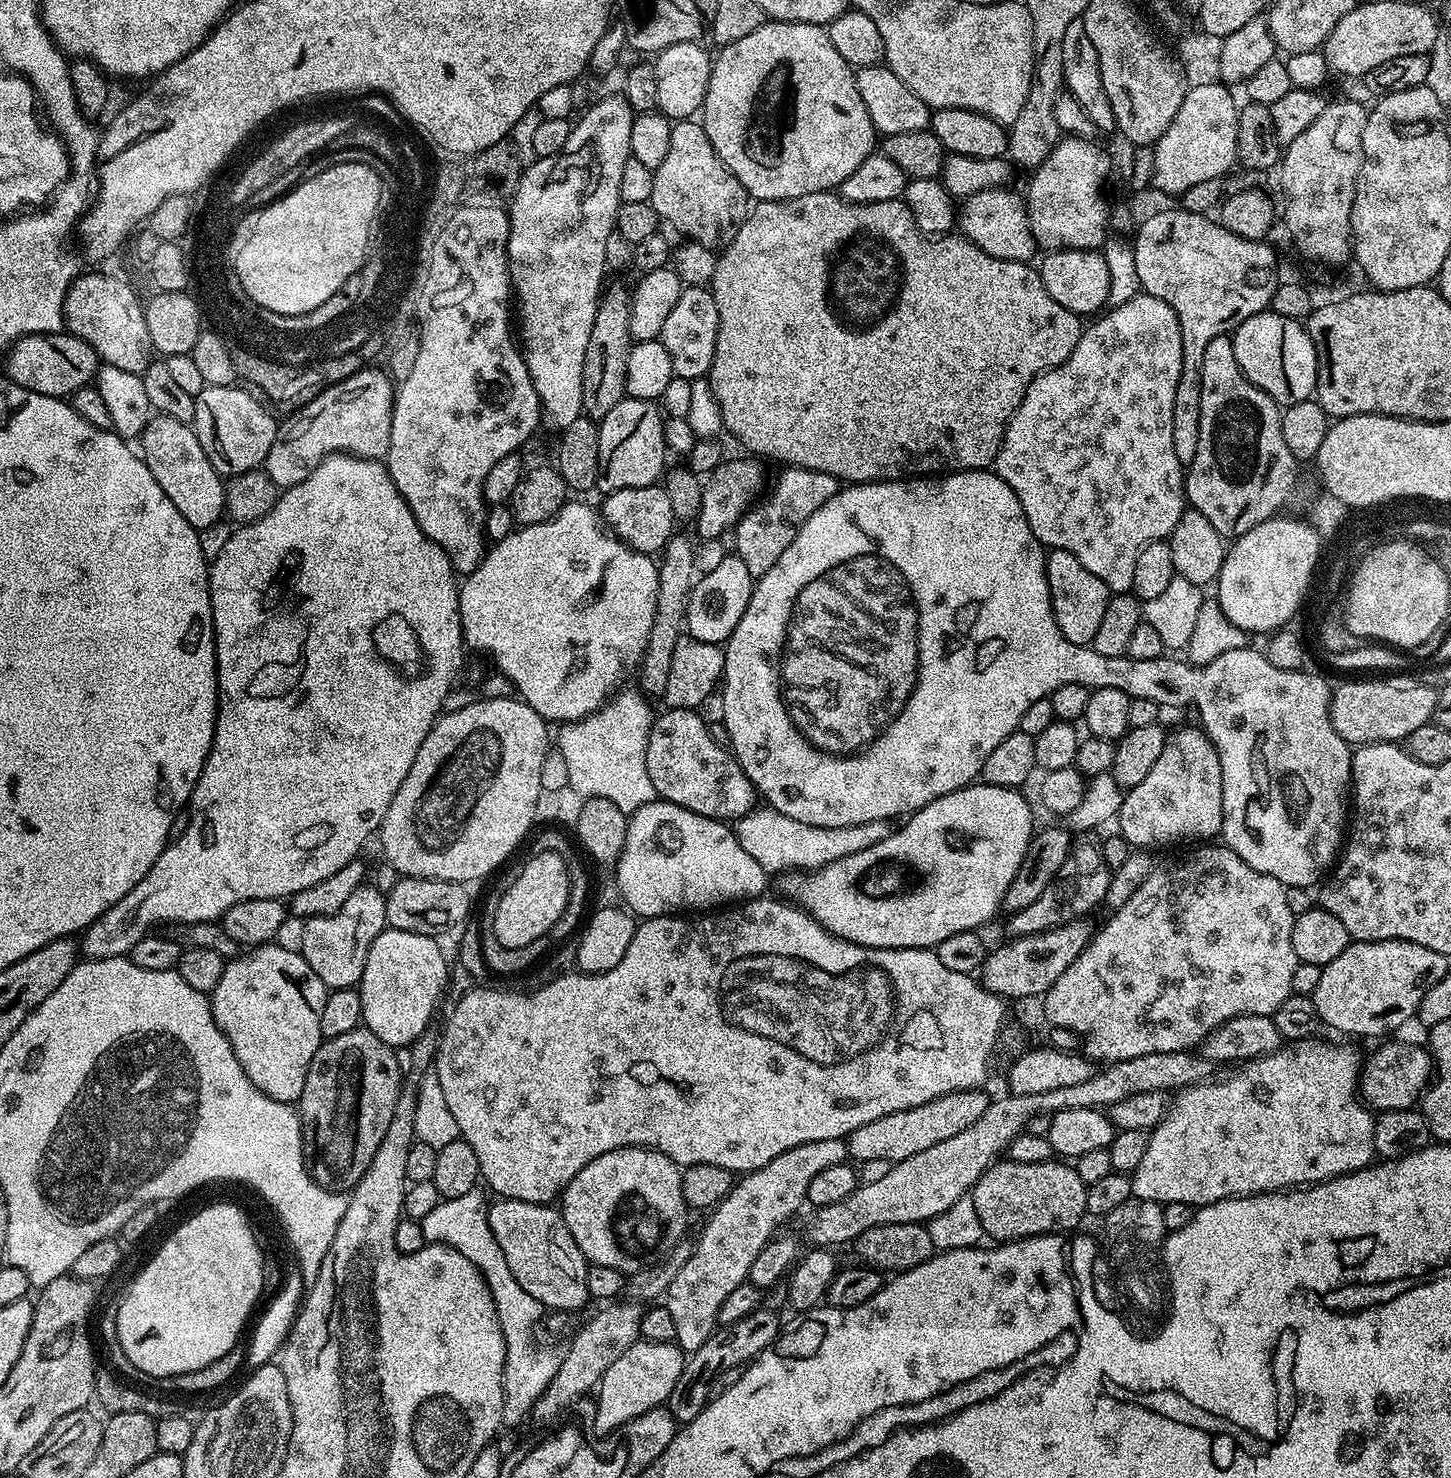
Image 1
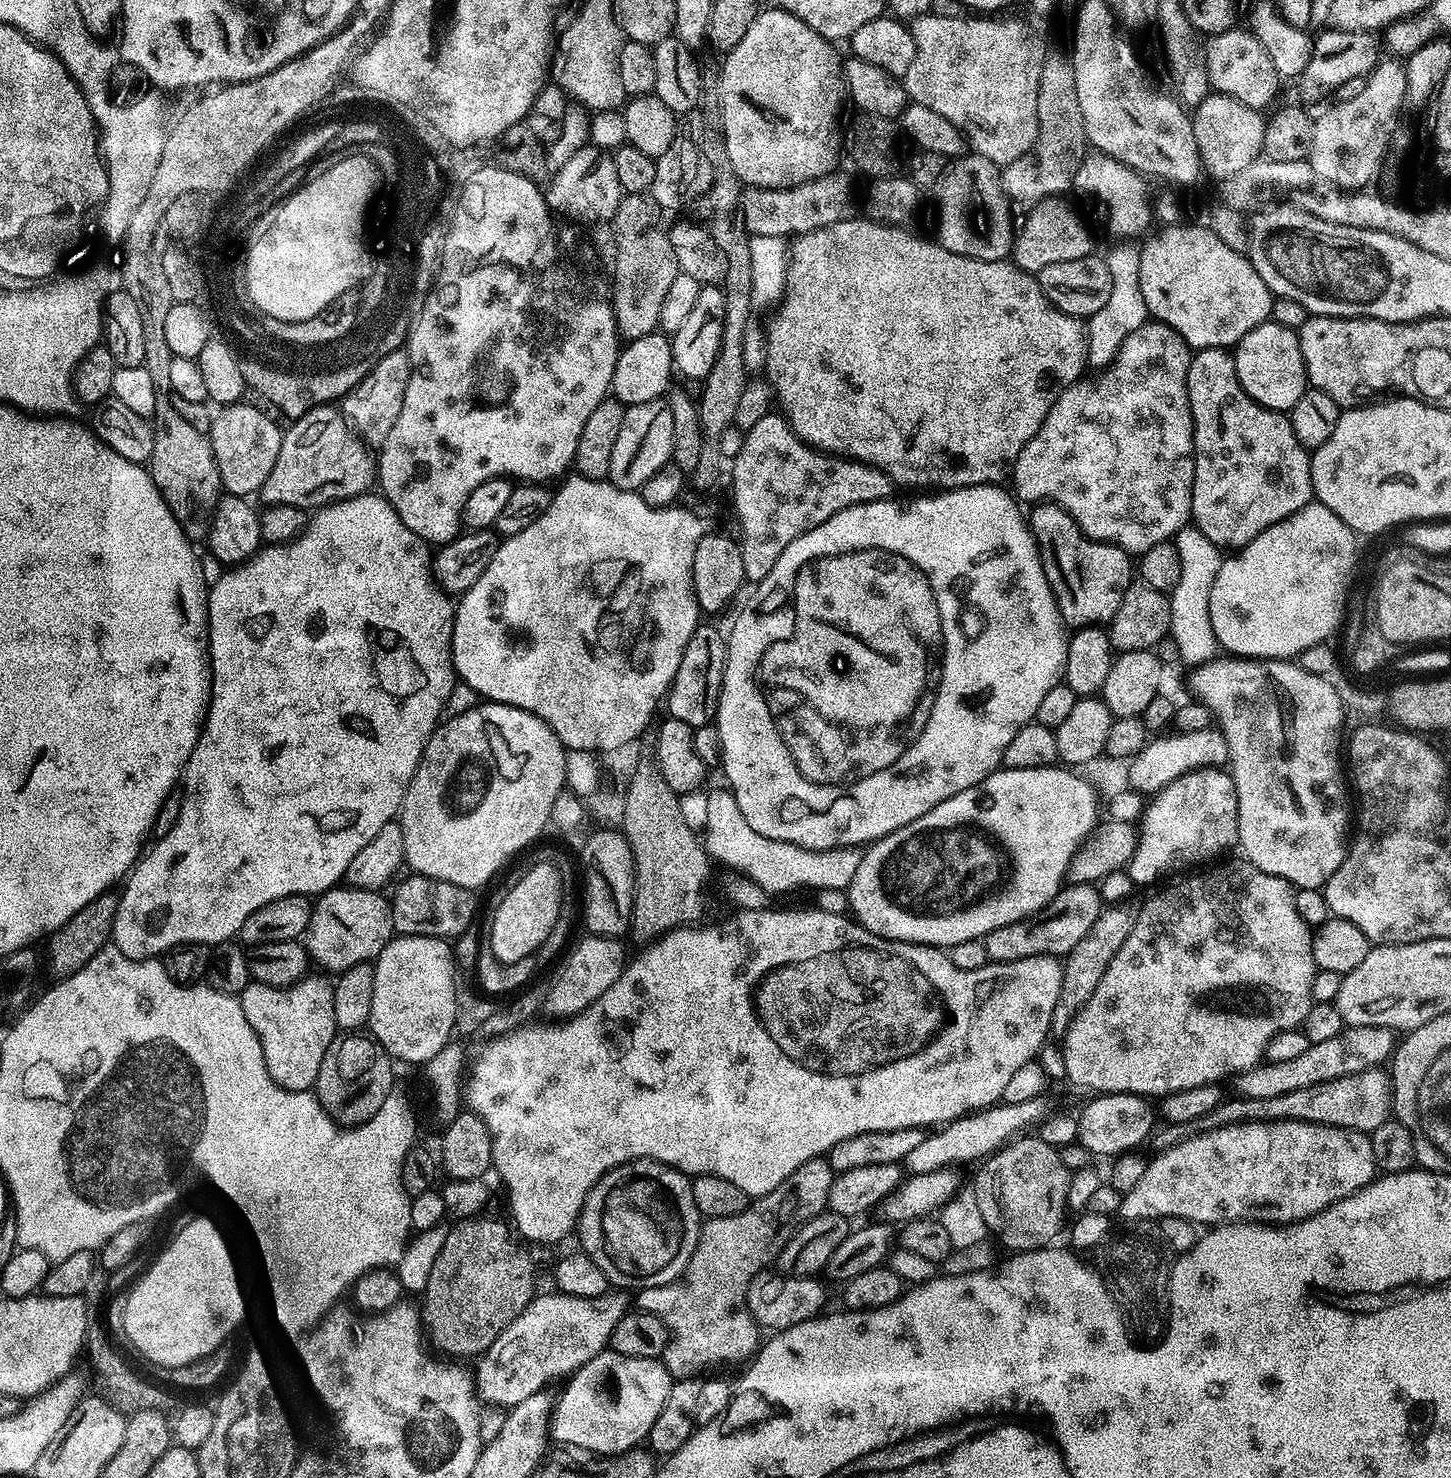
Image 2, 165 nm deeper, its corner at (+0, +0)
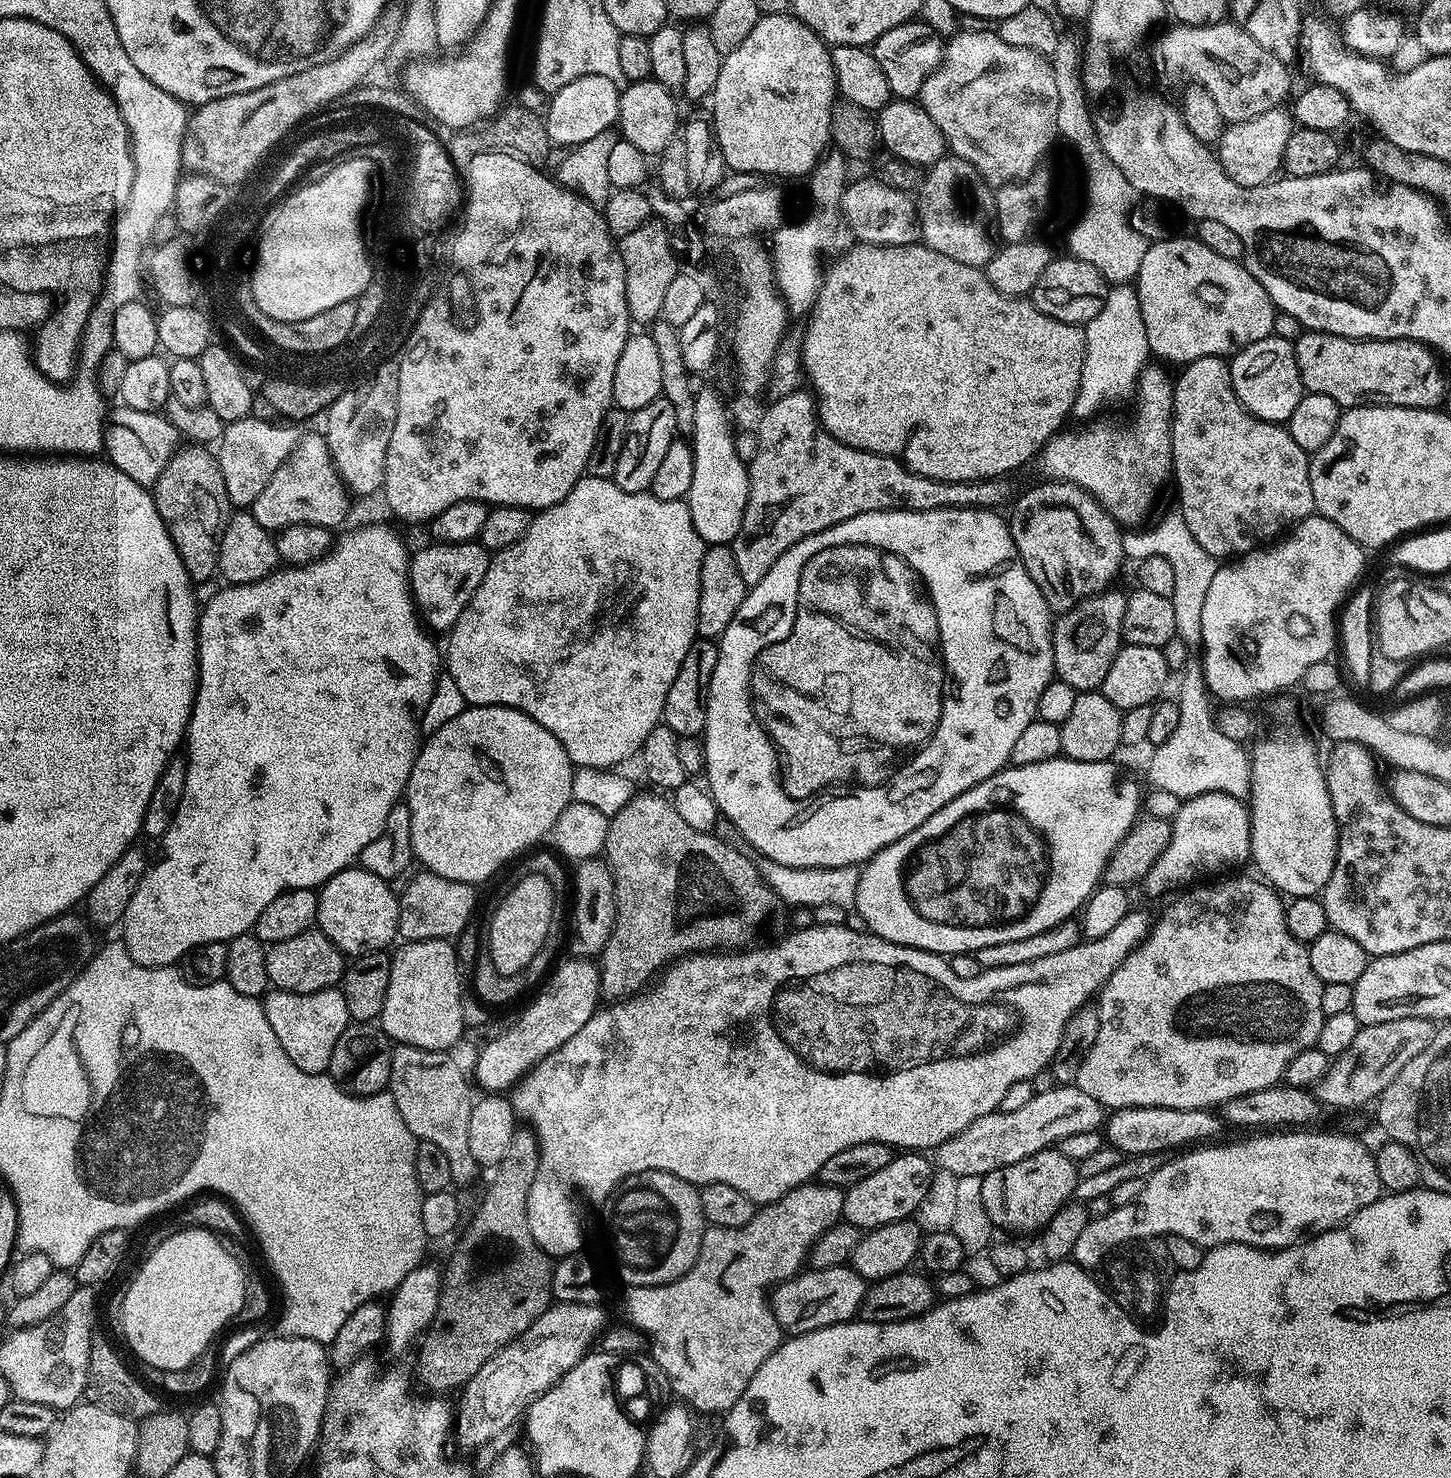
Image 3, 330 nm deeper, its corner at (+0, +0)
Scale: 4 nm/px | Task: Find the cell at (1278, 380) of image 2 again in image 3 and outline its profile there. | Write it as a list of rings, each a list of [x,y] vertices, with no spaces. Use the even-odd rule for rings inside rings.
[[[1278,335],[1262,338],[1235,353],[1231,357],[1230,367],[1236,397],[1259,420],[1287,422],[1290,414],[1294,414],[1294,406],[1298,406],[1298,402],[1304,396],[1304,383],[1298,374],[1293,341],[1283,340]]]

